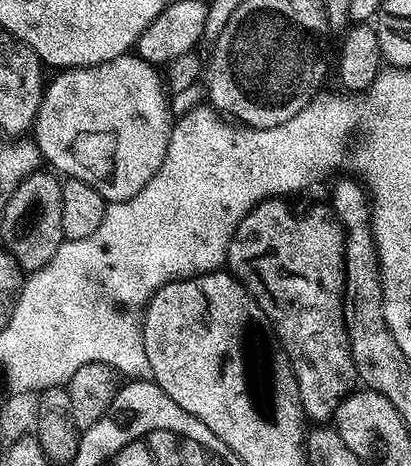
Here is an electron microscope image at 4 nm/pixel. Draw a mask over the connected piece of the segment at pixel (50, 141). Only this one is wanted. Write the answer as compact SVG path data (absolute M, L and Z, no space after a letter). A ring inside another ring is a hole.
M125 54L89 68L61 71L56 81L44 89L44 97L36 115L34 143L41 157L53 164L65 177L93 184L105 202L129 200L154 178L170 142L174 116L169 111L166 84L157 65L147 64L141 56Z

